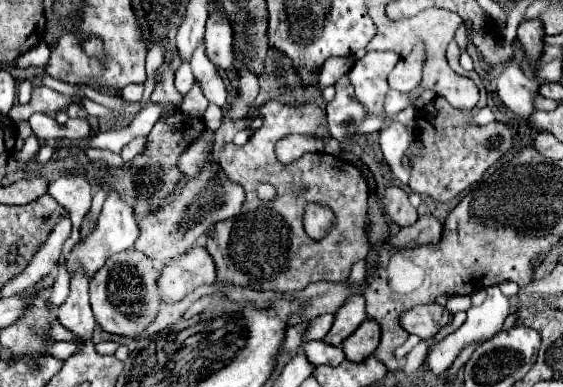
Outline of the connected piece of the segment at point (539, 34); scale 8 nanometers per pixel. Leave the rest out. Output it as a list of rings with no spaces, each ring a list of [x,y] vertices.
[[[524,19],[518,25],[518,39],[522,41],[530,63],[534,63],[542,55],[544,49],[542,37],[544,37],[544,25],[540,19]]]

